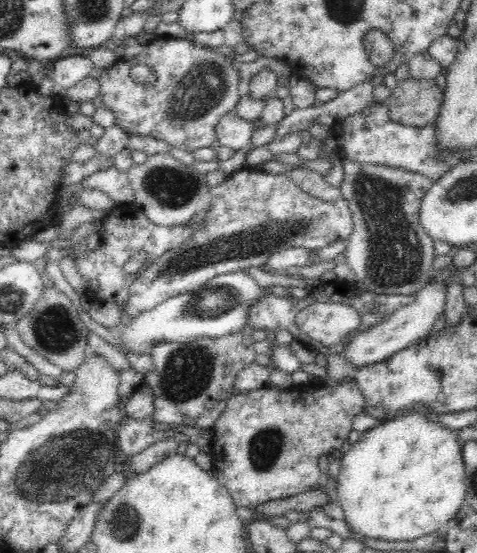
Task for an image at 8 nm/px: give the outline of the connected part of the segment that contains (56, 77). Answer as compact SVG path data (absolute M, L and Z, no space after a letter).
M75 52L67 53L54 62L51 67L53 71L53 92L58 98L63 98L67 90L88 77L93 69L91 59L86 56L78 56Z

